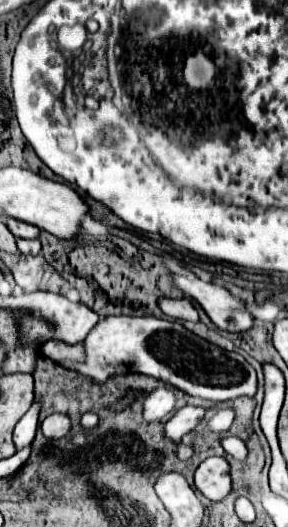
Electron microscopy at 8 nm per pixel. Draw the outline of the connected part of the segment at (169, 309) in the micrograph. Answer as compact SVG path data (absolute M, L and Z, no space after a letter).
M160 298L160 308L166 316L176 318L176 320L188 320L188 322L200 322L196 308L192 306L190 300L180 298L180 300L168 300L168 298Z

